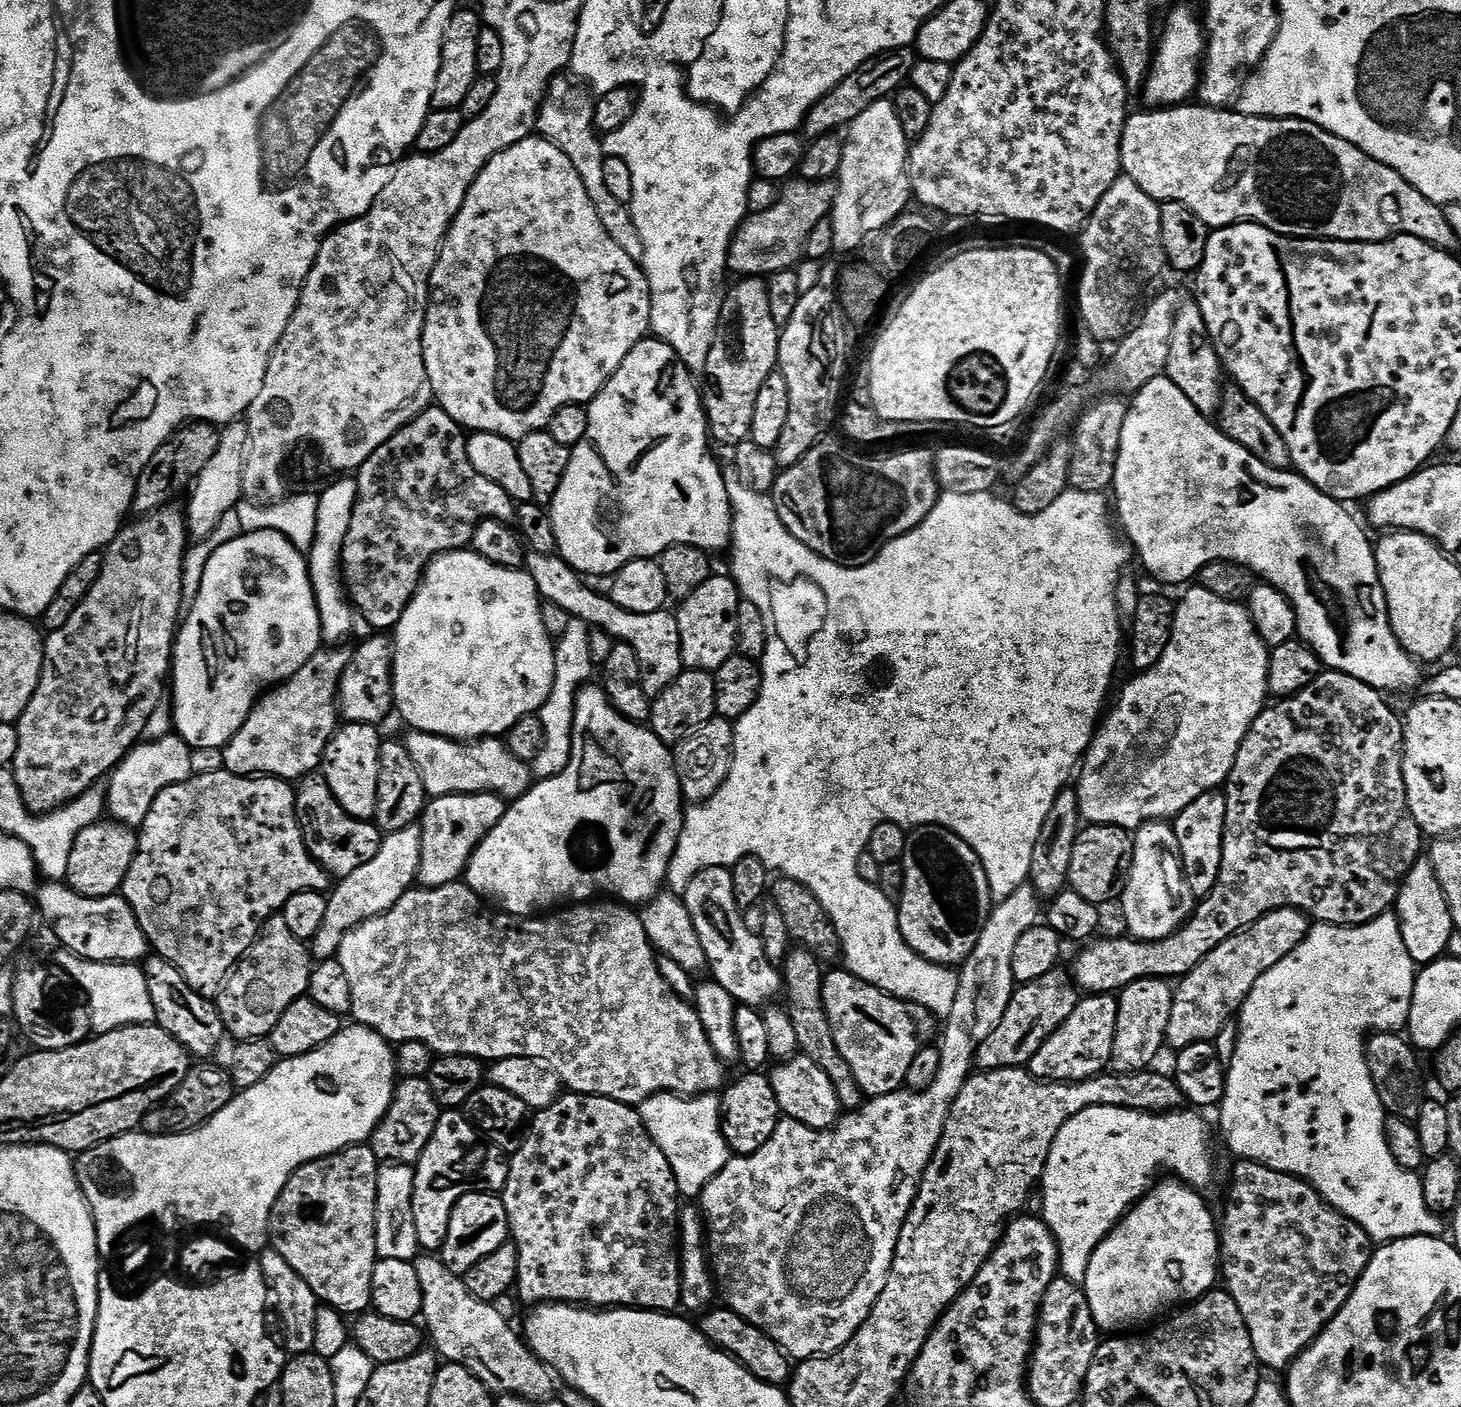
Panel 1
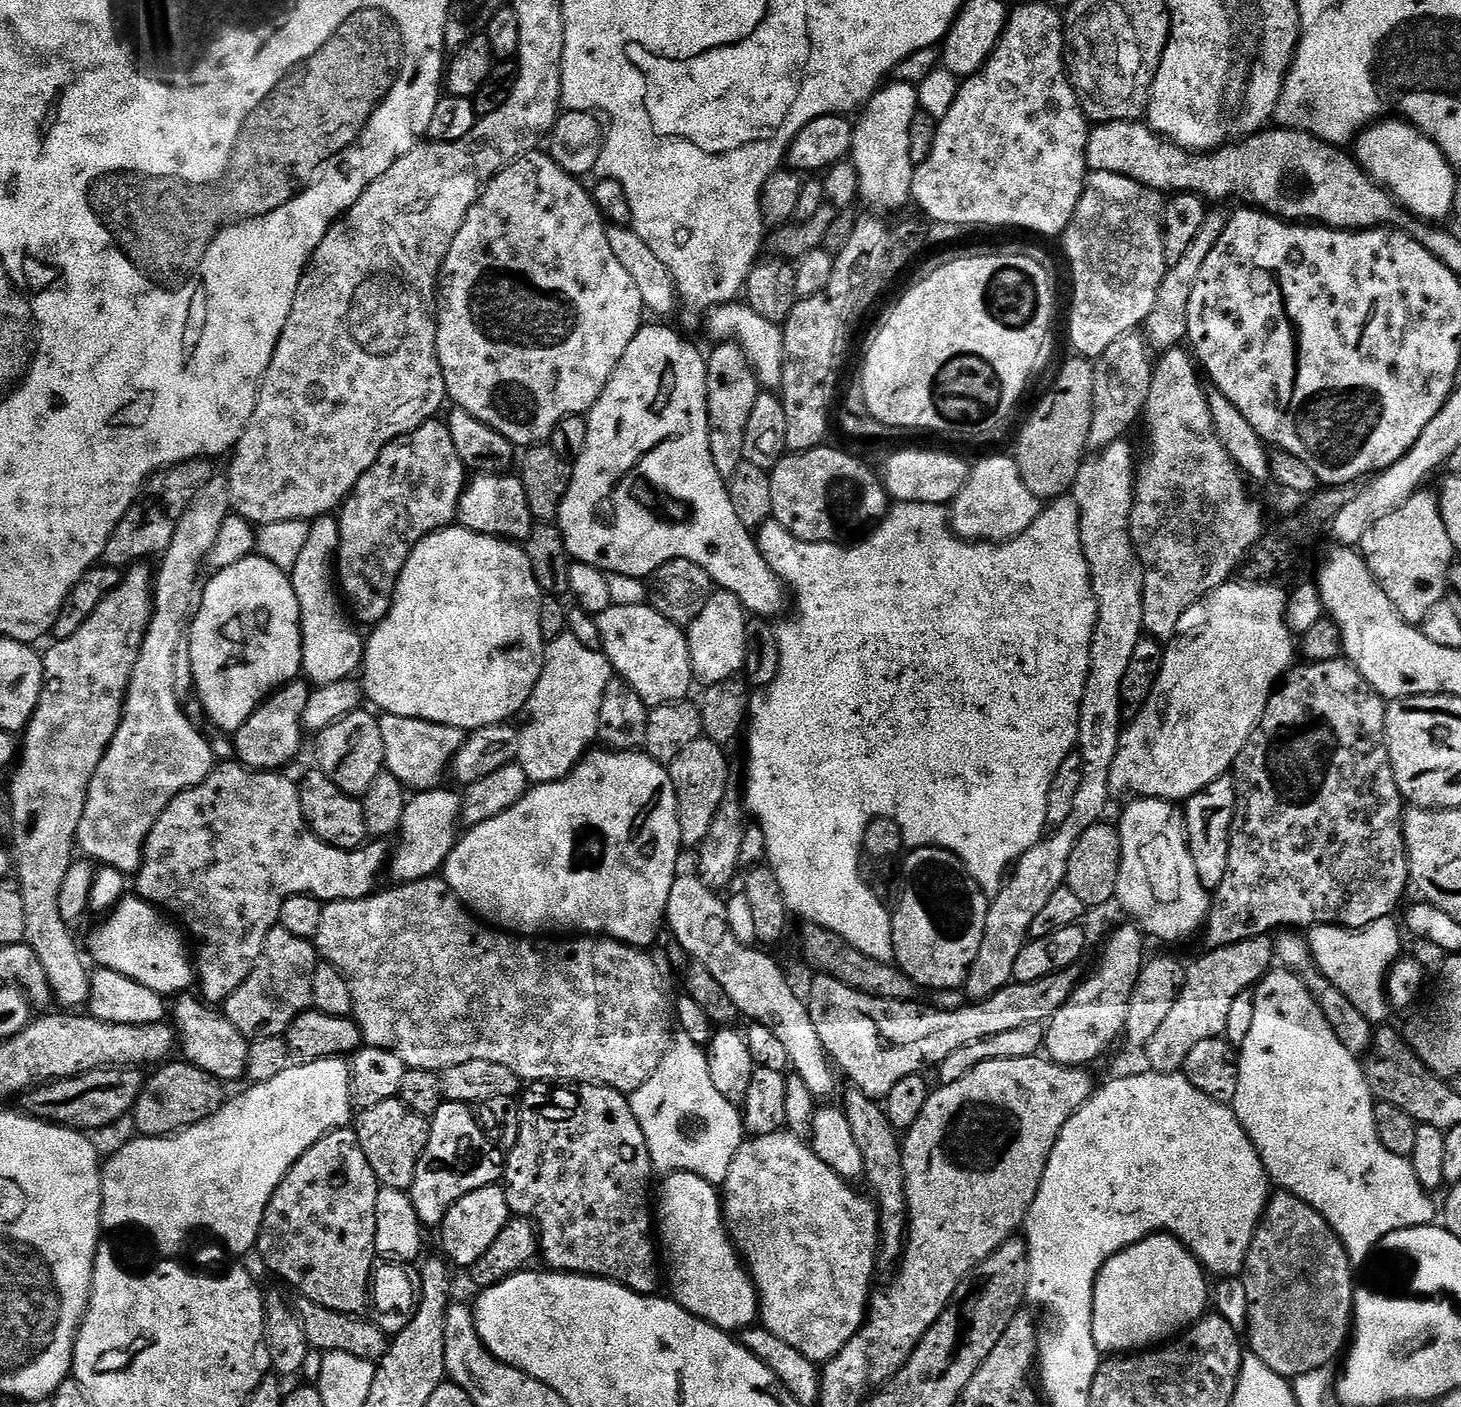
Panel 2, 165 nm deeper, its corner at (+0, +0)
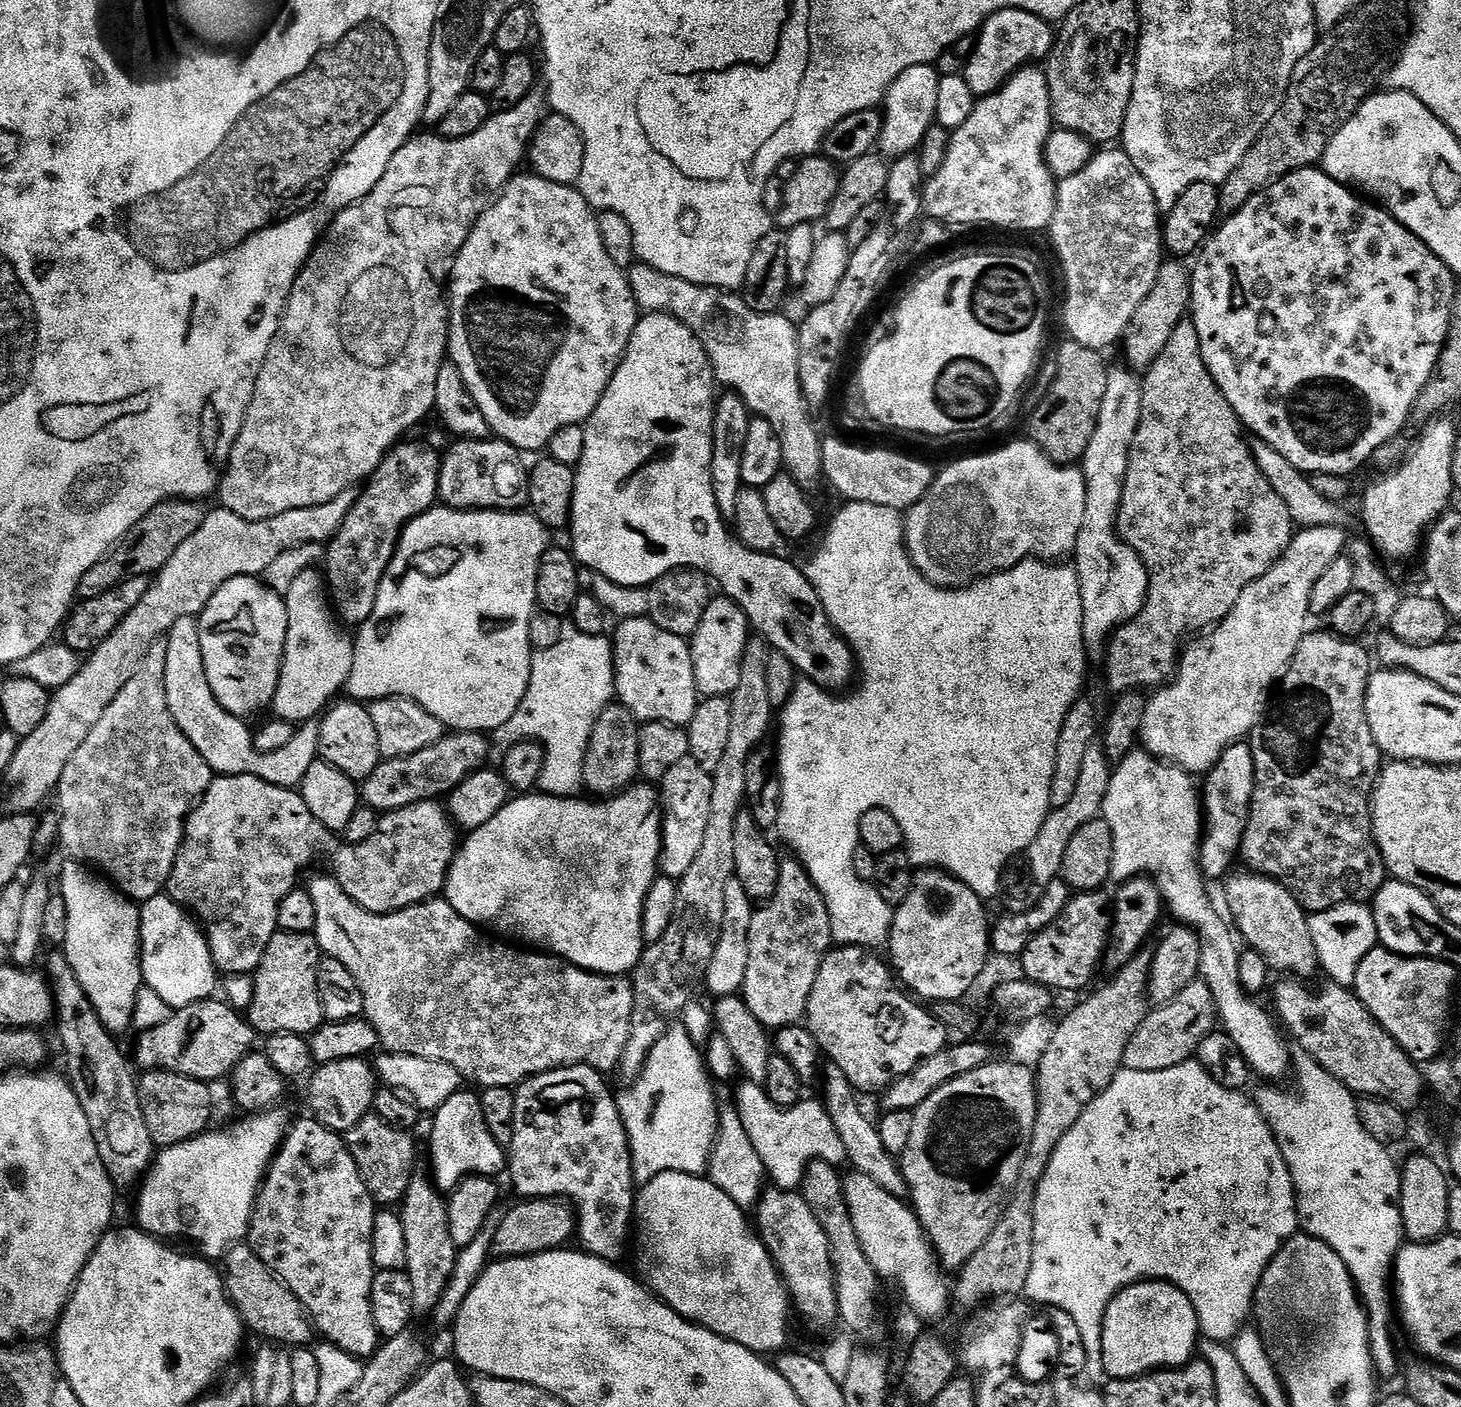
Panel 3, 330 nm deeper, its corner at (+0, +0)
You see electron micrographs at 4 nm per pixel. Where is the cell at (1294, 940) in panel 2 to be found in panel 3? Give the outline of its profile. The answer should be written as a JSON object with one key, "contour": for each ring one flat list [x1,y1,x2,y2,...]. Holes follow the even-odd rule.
{"contour":[[1243,871,1229,875,1223,885,1224,896,1228,899,1227,915,1243,943,1251,951,1262,954,1273,973,1280,972,1276,974,1287,974,1292,978,1309,978,1315,972,1319,973,1320,959,1314,946,1314,934,1310,934,1309,913,1285,884,1259,872]]}

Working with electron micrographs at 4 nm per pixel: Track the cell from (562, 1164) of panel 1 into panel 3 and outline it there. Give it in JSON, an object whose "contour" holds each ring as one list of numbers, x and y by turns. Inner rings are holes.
{"contour":[[571,1064,565,1068,555,1068,549,1072,543,1072,532,1076,515,1089,514,1098,514,1138,506,1148,506,1172,512,1175,512,1184,516,1187,517,1197,530,1200,554,1200,561,1199,574,1209,576,1214,576,1236,580,1240,579,1247,590,1256,597,1256,600,1260,620,1262,624,1251,630,1248,630,1233,634,1228,634,1213,636,1210,636,1194,638,1181,632,1169,632,1151,628,1145,626,1126,620,1117,620,1111,616,1105,614,1092,608,1089,605,1073,592,1068,588,1064]]}

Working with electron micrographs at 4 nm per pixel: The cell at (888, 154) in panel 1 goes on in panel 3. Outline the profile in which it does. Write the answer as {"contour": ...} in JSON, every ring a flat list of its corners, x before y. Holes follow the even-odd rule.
{"contour":[[930,64,910,66,910,70,898,74,882,105,884,125,878,148,885,157,911,156,919,149,922,138,926,138,926,130,936,123,940,78,940,73]]}

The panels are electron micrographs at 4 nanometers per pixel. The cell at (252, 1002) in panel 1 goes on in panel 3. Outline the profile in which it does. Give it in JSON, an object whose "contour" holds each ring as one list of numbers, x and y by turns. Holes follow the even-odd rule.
{"contour":[[278,930,274,938,270,938,270,946,266,946,266,954,262,954,262,962,254,973,256,993,246,1009,246,1019,257,1034,264,1038,283,1032,308,1036,314,1030,318,1030,318,1026,326,1023,322,1002,318,998,318,966,321,959,320,944,313,933,294,934]]}

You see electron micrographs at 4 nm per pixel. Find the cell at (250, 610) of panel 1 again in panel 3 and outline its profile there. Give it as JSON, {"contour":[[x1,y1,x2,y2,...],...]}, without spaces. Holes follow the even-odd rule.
{"contour":[[255,576,230,578,230,582,222,585,218,594,210,598,206,610,200,613,198,619,202,662,206,662,206,678,210,682,210,690,214,690,214,698,218,698,230,714,241,718,249,718,264,707,267,709,280,691,280,667,288,646,288,605,285,597]]}

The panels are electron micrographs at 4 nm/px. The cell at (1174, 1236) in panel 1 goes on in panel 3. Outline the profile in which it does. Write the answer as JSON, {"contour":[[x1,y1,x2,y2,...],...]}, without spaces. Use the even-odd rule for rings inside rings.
{"contour":[[1140,1280,1123,1288,1106,1310,1102,1326,1104,1375,1129,1380,1161,1368,1180,1368,1197,1355,1201,1336,1198,1314,1178,1286,1166,1280]]}

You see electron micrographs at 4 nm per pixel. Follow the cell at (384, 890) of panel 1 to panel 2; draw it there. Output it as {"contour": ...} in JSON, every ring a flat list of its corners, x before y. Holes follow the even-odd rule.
{"contour":[[447,786,431,788,407,797,398,839,390,852,390,876,396,884,409,884,415,880,435,877,448,861,448,855,458,839,456,824,460,820,462,796]]}

